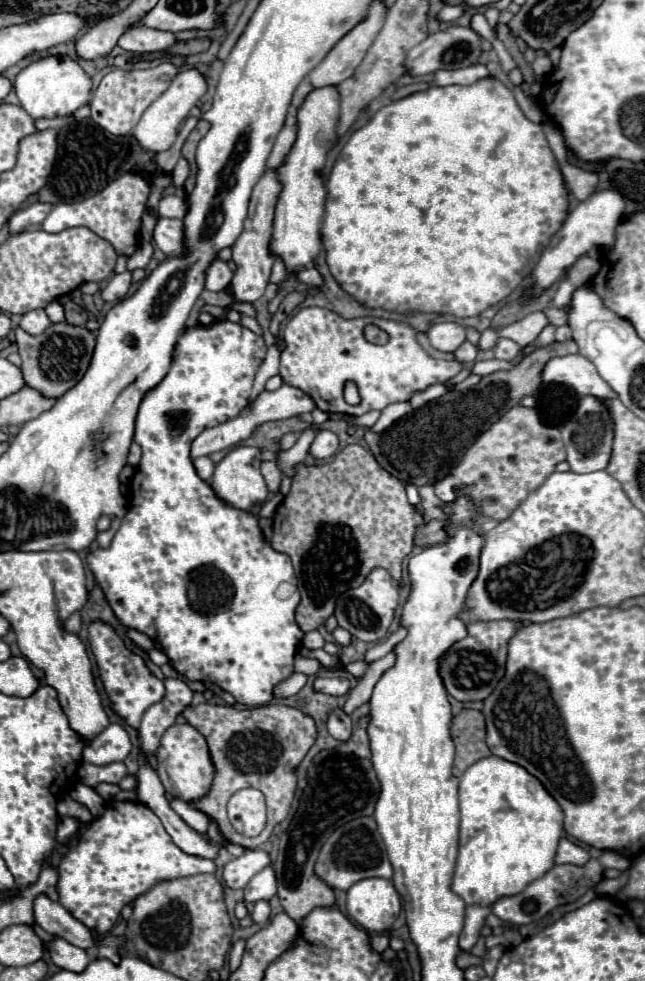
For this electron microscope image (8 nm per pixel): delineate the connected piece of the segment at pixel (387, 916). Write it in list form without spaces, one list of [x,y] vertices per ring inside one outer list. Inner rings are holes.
[[[361,879],[347,891],[349,917],[369,933],[387,931],[399,911],[399,893],[389,879]]]

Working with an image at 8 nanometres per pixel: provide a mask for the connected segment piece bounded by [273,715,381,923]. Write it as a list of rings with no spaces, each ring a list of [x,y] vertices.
[[[365,715],[357,729],[353,731],[351,739],[341,743],[339,745],[339,751],[337,747],[335,749],[325,749],[321,753],[315,755],[309,771],[307,771],[307,787],[303,791],[303,797],[301,797],[301,803],[299,803],[299,809],[289,825],[289,831],[285,831],[279,839],[279,851],[277,851],[277,859],[275,859],[275,875],[277,875],[277,895],[279,895],[279,901],[285,909],[285,913],[293,919],[293,921],[301,921],[311,909],[315,907],[329,907],[335,903],[335,895],[333,895],[333,889],[315,873],[315,861],[317,861],[317,855],[321,851],[321,845],[323,841],[339,827],[339,825],[345,825],[357,817],[363,817],[363,815],[373,815],[375,811],[375,803],[379,799],[379,793],[381,793],[381,783],[375,775],[375,769],[373,769],[373,763],[371,763],[371,749],[369,749],[369,735],[367,735],[367,725],[369,725],[369,717]]]

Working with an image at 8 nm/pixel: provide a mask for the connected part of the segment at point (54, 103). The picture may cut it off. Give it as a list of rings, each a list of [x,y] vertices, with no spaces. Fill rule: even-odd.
[[[51,55],[29,63],[13,81],[21,107],[33,117],[61,117],[77,111],[91,99],[91,77],[69,55]]]

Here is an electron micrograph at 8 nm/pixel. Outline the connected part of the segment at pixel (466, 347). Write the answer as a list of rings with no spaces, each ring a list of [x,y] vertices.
[[[465,341],[457,351],[455,351],[455,357],[461,361],[461,363],[469,363],[469,361],[475,361],[475,357],[477,357],[477,347],[475,345],[471,345],[469,341]]]

